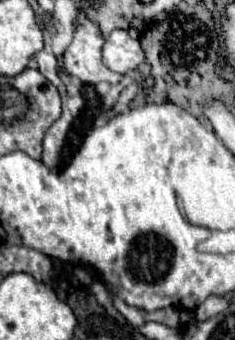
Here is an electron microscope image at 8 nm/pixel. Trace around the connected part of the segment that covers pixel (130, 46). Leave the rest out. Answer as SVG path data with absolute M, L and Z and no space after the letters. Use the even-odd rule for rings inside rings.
M116 29L104 43L102 61L110 71L126 75L144 61L144 53L136 39L132 39L126 31Z

